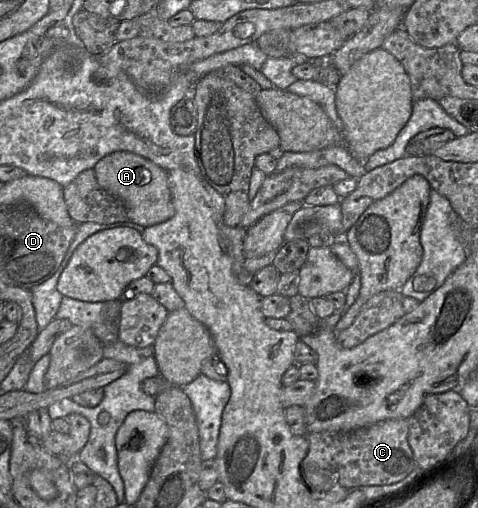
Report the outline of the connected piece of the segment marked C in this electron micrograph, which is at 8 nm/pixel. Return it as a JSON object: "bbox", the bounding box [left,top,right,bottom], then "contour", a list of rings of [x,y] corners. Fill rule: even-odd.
{"bbox":[301,419,416,492],"contour":[[[387,419],[349,431],[307,433],[309,449],[301,462],[306,485],[312,491],[327,492],[340,485],[347,489],[381,486],[403,480],[416,467],[408,443],[407,419]]]}

